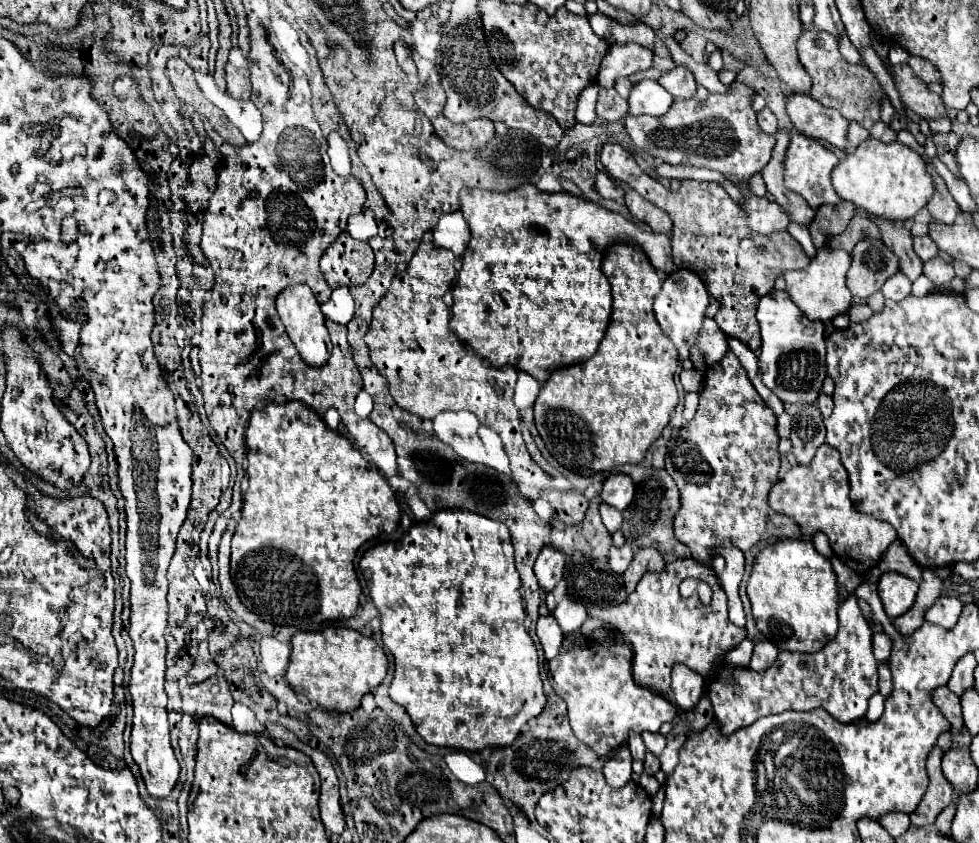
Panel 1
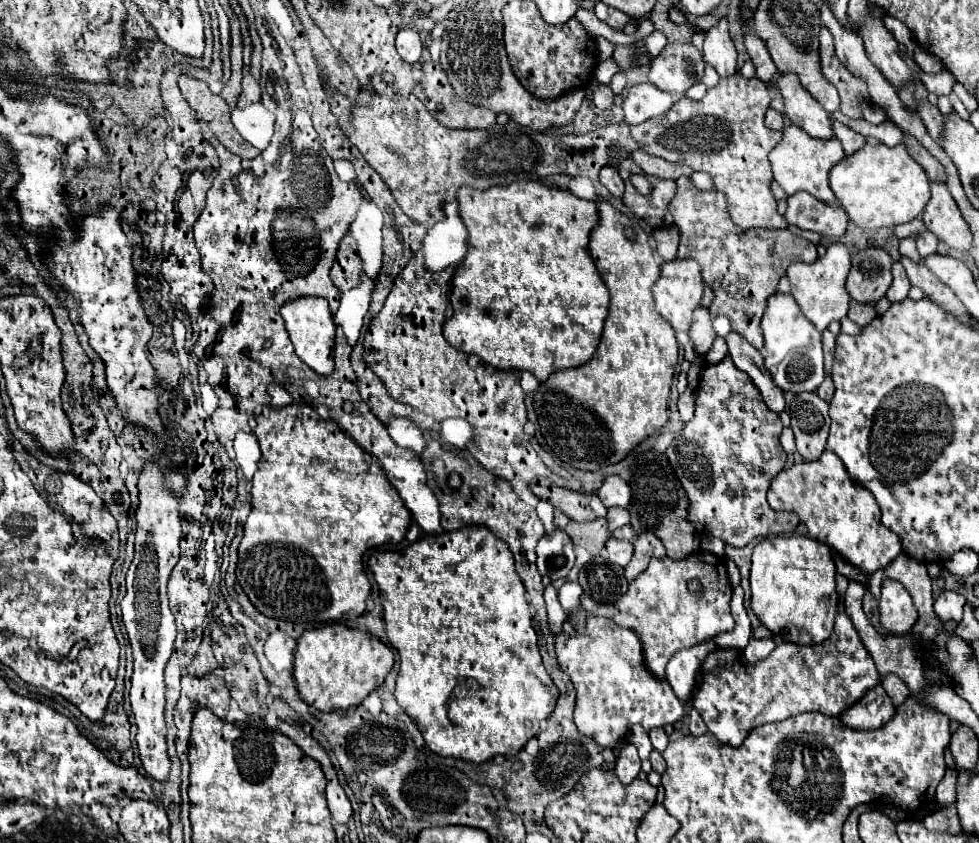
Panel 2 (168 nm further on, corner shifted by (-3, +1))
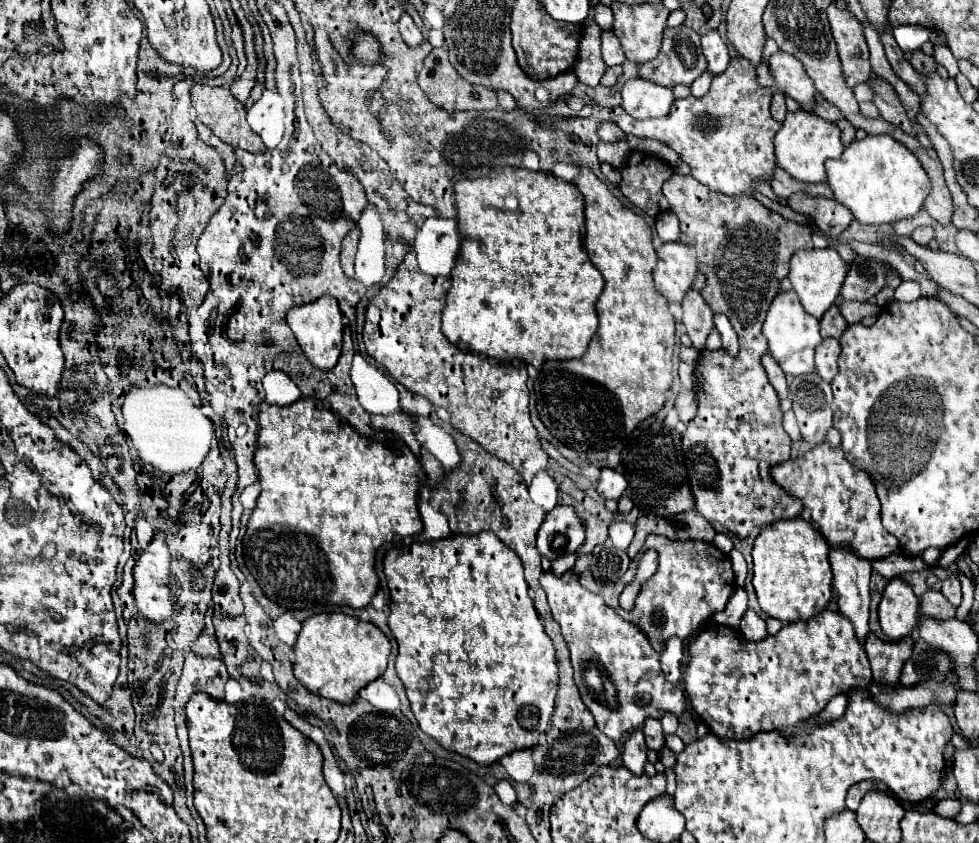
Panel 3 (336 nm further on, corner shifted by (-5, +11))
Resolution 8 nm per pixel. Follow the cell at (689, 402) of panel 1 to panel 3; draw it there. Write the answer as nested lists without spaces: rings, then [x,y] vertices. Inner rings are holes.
[[[689,289],[681,303],[683,309],[683,325],[687,327],[687,335],[693,341],[695,349],[703,349],[703,343],[713,329],[713,311],[705,303],[699,291]]]

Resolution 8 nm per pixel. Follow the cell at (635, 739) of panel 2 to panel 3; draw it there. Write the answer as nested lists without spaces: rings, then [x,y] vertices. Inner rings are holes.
[[[647,719],[643,725],[643,733],[645,733],[645,741],[649,749],[659,751],[661,747],[665,747],[665,733],[661,727],[661,721],[657,719]]]

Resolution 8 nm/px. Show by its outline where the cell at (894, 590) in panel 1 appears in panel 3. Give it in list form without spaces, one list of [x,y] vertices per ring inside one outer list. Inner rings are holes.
[[[891,579],[879,603],[879,623],[887,639],[899,641],[903,637],[909,637],[917,627],[917,617],[919,599],[915,597],[913,589],[901,579]]]

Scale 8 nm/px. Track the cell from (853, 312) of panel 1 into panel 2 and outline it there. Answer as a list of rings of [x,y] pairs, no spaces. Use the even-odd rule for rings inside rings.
[[[851,301],[851,307],[849,307],[849,315],[847,315],[851,321],[855,321],[857,325],[867,325],[867,323],[871,323],[875,317],[877,317],[877,313],[875,309],[873,309],[873,305],[861,305],[861,303],[857,303],[857,301]]]

